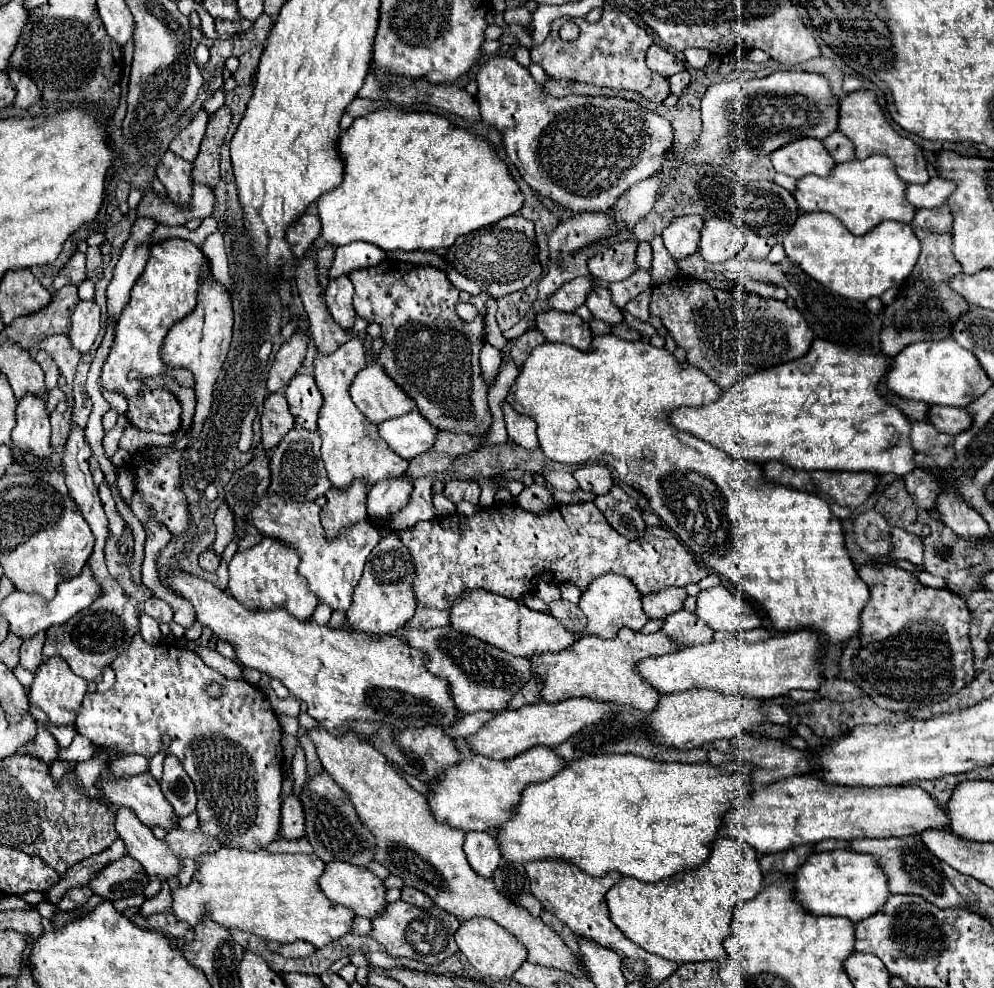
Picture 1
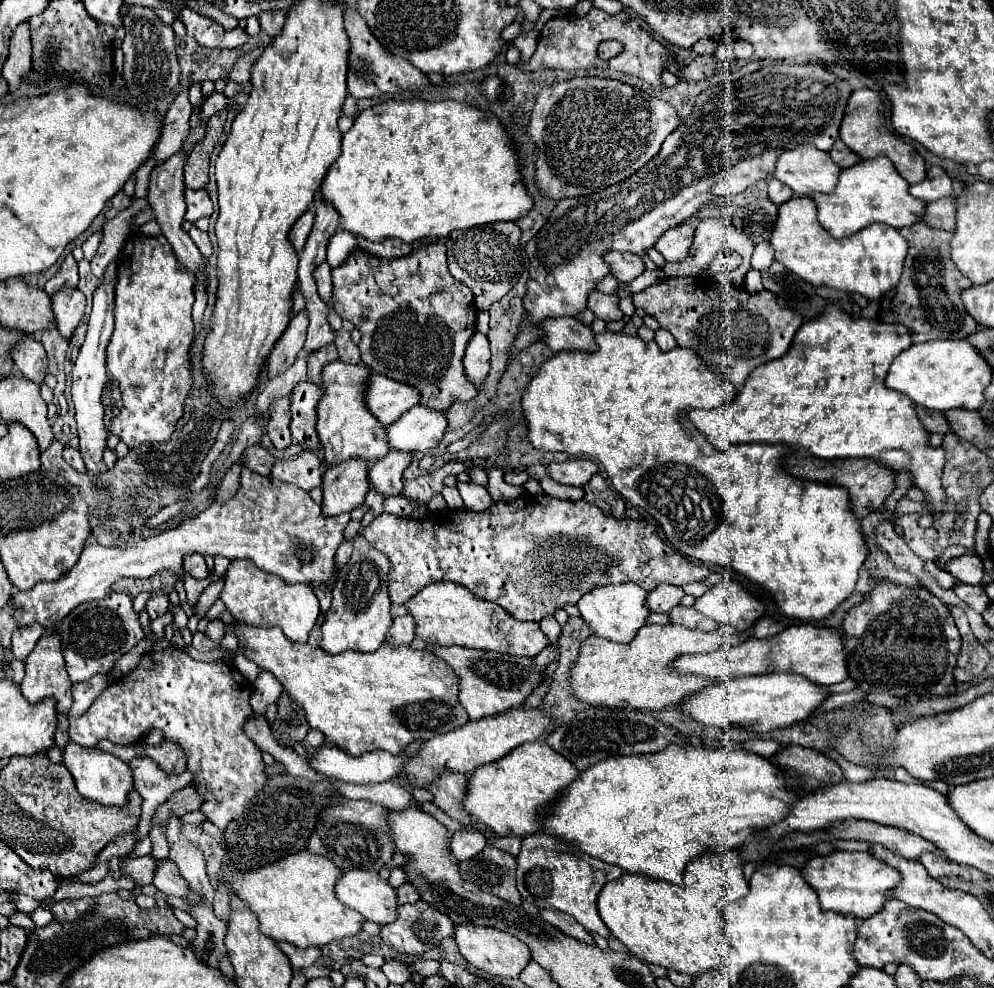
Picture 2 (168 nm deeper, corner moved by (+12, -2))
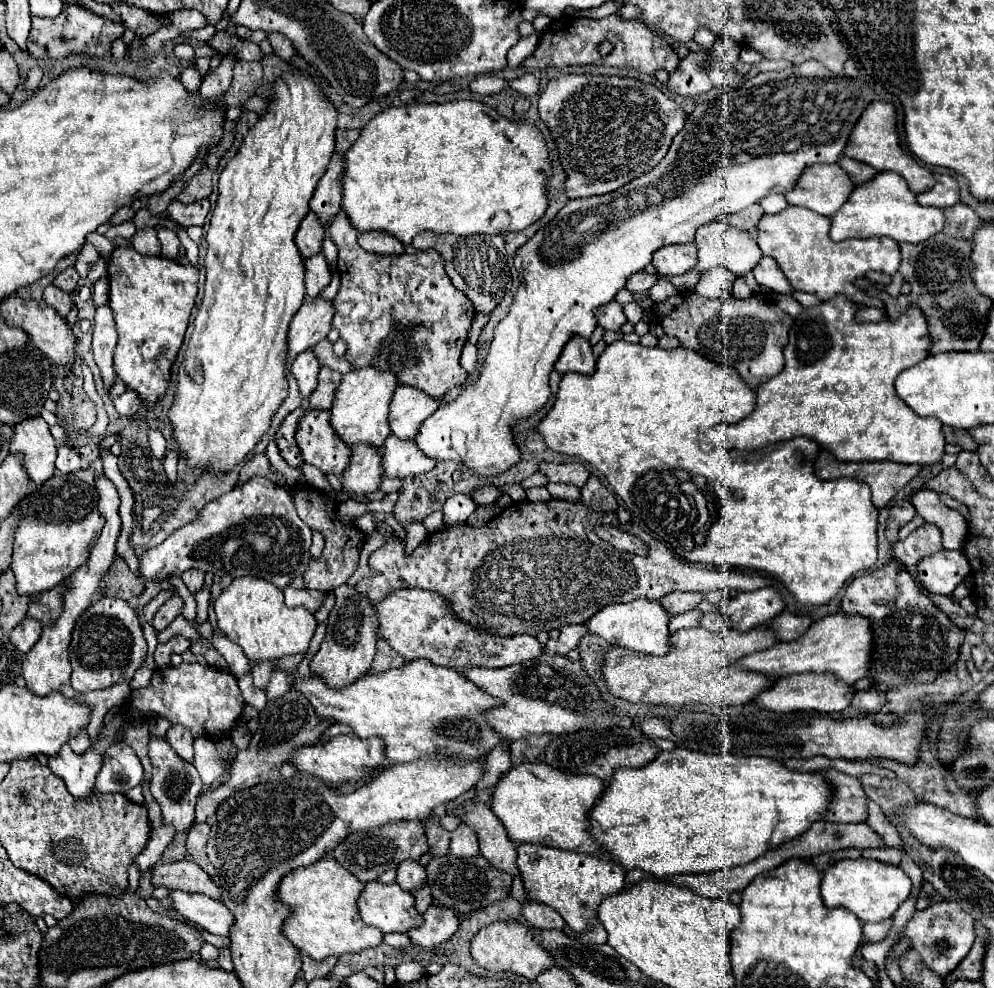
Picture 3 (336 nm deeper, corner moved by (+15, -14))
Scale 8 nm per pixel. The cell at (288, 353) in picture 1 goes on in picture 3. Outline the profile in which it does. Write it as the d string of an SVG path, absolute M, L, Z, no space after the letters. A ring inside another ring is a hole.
M310 298L304 300L302 308L296 312L290 332L288 332L288 362L292 362L300 352L324 340L332 328L334 306L326 300Z

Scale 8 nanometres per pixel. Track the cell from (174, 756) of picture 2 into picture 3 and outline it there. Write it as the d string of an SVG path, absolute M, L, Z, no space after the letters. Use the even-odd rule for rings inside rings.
M170 726L168 728L168 744L186 762L194 760L192 742L194 742L194 738L192 738L192 734L190 734L188 728L184 728L184 726Z

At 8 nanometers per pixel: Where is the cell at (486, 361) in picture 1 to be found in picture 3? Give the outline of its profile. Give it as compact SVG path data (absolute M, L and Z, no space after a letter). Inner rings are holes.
M466 344L464 350L462 350L460 364L462 364L462 368L468 374L472 374L476 370L476 360L478 360L478 348L476 348L476 344Z

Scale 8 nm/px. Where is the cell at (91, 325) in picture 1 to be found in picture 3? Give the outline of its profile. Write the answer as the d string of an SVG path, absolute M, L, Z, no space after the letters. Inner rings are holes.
M48 286L44 290L44 302L48 306L52 306L58 312L58 316L62 316L62 318L66 318L70 314L72 306L74 306L70 294L64 292L64 290L60 290L60 288L56 288L56 286Z

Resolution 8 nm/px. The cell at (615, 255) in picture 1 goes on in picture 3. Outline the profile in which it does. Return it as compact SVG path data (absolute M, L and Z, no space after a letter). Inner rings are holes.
M642 270L642 272L632 274L632 276L626 280L626 288L628 288L632 294L642 294L642 292L648 292L656 280L658 280L656 274L648 274L648 272Z

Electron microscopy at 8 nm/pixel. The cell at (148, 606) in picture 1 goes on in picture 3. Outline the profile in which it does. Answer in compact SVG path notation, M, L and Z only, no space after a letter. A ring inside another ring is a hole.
M172 594L172 596L166 600L166 604L158 608L158 612L156 612L154 620L152 620L154 630L156 630L156 632L162 632L164 628L168 628L168 624L170 624L176 616L180 616L182 606L184 606L182 598L180 598L178 594Z

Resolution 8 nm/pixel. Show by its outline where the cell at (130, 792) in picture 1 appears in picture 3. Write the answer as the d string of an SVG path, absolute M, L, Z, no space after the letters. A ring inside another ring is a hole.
M106 742L94 744L84 754L74 754L68 744L48 760L50 770L60 776L68 788L68 792L78 800L88 800L94 794L94 784L98 770L102 768L102 754L108 746Z

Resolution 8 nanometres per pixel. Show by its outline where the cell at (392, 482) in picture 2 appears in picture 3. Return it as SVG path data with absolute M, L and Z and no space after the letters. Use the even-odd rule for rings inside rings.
M388 436L382 446L382 468L388 478L406 478L418 476L432 470L436 462L426 458L412 440L398 440L396 436Z

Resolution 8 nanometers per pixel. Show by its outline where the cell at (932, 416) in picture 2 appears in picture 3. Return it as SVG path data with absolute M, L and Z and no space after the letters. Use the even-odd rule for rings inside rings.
M944 426L942 434L944 434L946 442L950 442L950 444L958 444L960 448L966 448L966 450L976 450L976 442L970 438L970 434L966 430L956 430L954 432L954 428Z

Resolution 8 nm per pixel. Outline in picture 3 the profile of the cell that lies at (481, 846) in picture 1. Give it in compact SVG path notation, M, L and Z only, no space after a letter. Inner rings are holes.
M458 826L452 832L452 842L450 842L450 852L456 858L472 858L478 854L478 838L476 832L468 826Z

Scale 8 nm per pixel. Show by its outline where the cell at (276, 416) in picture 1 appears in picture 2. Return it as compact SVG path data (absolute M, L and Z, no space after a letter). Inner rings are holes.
M281 398L273 406L271 420L267 422L267 434L273 442L275 448L285 450L291 444L291 432L289 432L289 422L291 422L291 410L289 410L291 398Z

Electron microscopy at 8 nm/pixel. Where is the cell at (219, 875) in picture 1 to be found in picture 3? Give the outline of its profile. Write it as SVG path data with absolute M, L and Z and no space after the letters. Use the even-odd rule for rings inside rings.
M326 856L316 864L286 874L276 892L276 898L290 908L290 916L282 924L284 938L314 960L378 946L384 934L378 928L366 926L356 912L356 898L360 896L362 886L364 884L346 872L336 860L328 860Z

